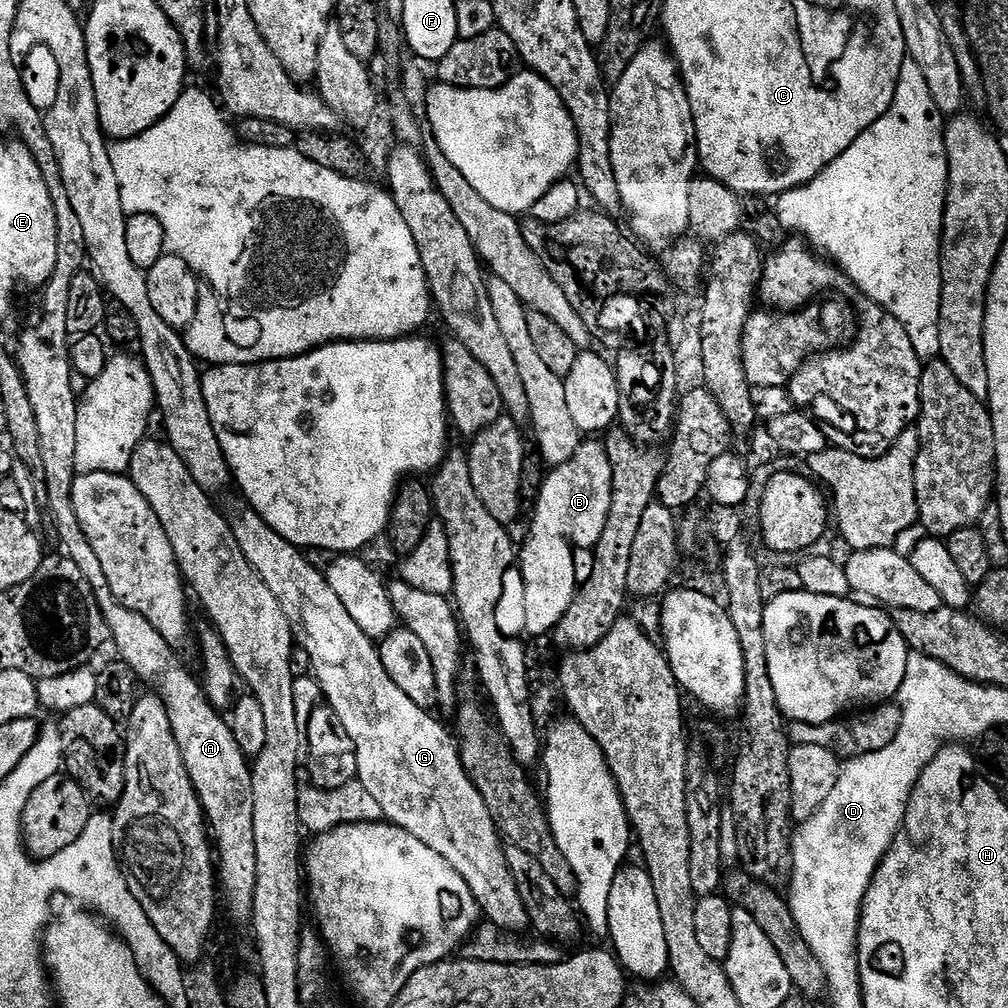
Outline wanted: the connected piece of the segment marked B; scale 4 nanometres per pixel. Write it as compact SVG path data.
M585 439L570 462L549 472L536 500L528 541L518 552L518 572L520 568L524 579L524 624L532 636L549 635L571 610L578 591L576 552L591 553L597 547L612 502L612 466L599 439Z

